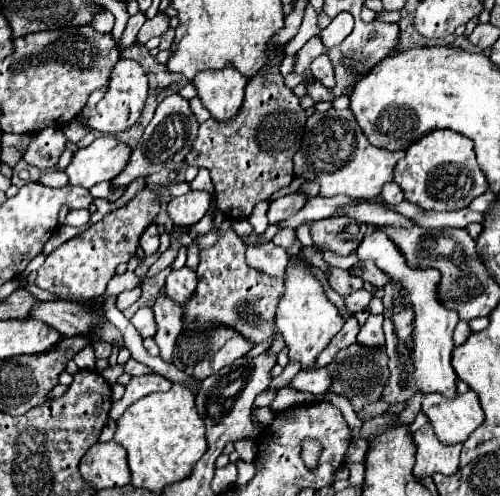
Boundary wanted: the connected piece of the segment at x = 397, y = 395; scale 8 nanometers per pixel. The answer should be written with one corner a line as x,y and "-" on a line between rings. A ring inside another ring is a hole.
369,231
365,235
365,239
361,241
361,245
357,247
355,255
359,259
373,259
379,265
379,269
383,269
389,277
395,277
389,285
385,285
385,297
383,297
383,303
385,303
383,329
385,329
385,339
387,339
385,351
389,357
391,375
383,389
381,401
385,401
389,405
407,403
415,393
423,393
423,395
441,393
449,399
457,397
457,375
451,365
451,351
453,351
453,329
459,323
459,317
455,311
449,311
447,307
443,307
443,303
439,303
439,299
435,297
435,285
439,283
439,271
437,269
425,269
425,271
411,269
405,263
403,255
395,249
395,245
391,245
391,241
385,237
383,231
-
407,307
411,307
415,313
413,345
409,349
409,355
411,355
409,371
399,365
399,357
401,357
399,345
397,345
399,341
395,335
393,319
391,319
397,311
403,311

